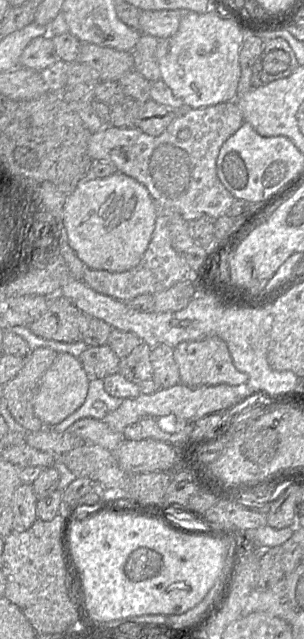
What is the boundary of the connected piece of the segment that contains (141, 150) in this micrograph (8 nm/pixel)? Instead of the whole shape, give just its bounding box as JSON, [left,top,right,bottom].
[88,101,243,223]

